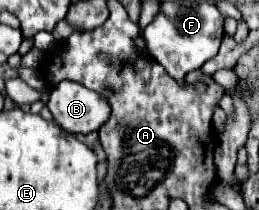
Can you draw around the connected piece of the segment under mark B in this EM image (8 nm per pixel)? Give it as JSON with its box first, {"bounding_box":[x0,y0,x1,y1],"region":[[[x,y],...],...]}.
{"bounding_box":[46,81,110,135],"region":[[[60,81],[52,89],[46,105],[54,115],[54,121],[74,135],[98,131],[110,117],[110,105],[98,93],[92,93],[74,81]]]}

